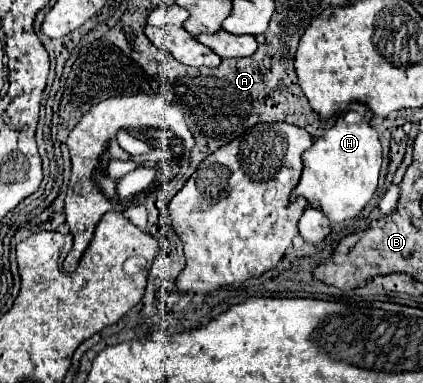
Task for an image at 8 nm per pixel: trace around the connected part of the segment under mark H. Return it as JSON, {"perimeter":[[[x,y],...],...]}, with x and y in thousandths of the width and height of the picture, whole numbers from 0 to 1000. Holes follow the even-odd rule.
{"perimeter":[[[823,287],[790,319],[780,339],[766,345],[766,355],[742,366],[738,386],[714,402],[714,423],[719,444],[709,475],[690,496],[686,517],[695,522],[704,512],[719,512],[728,522],[733,538],[719,548],[704,595],[719,632],[752,637],[780,611],[780,574],[813,580],[842,569],[884,512],[903,433],[903,381],[894,366],[894,345],[865,319],[851,292]],[[752,543],[766,554],[757,554]]]}

